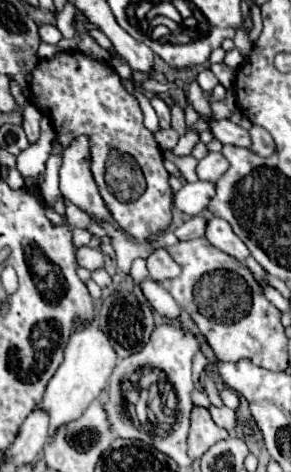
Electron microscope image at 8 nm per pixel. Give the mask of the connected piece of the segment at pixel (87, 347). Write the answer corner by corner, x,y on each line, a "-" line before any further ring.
77,319
77,329
69,337
69,343
65,347
65,359
47,383
45,395
43,395
43,409
49,411
51,423
49,433
55,433
55,429
67,421
73,421
81,417
81,413
87,409
87,405
107,387
111,371
117,363
117,353
109,341
109,337
101,331
97,321
81,321

